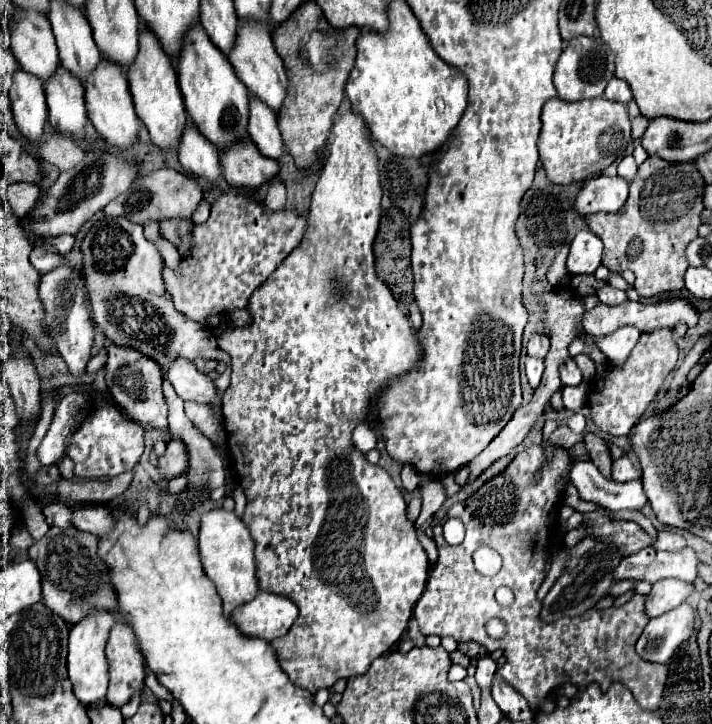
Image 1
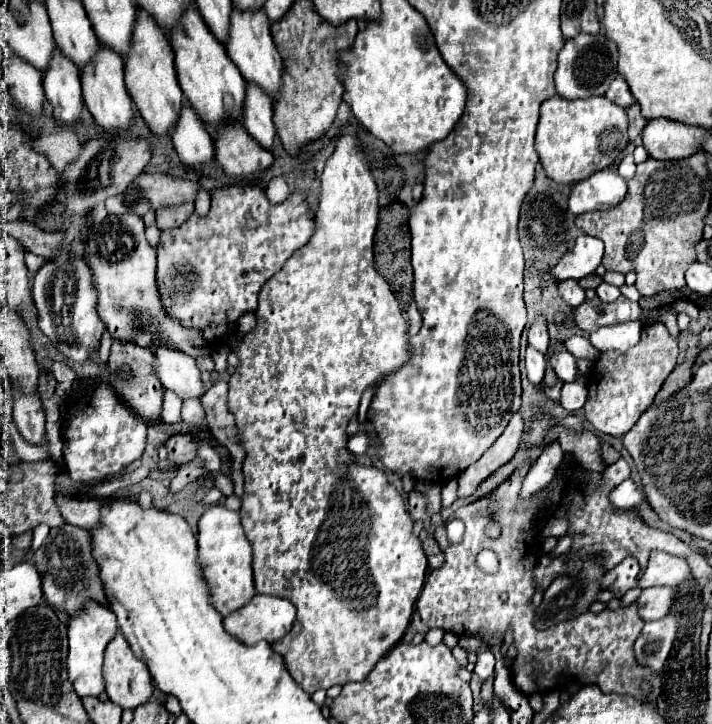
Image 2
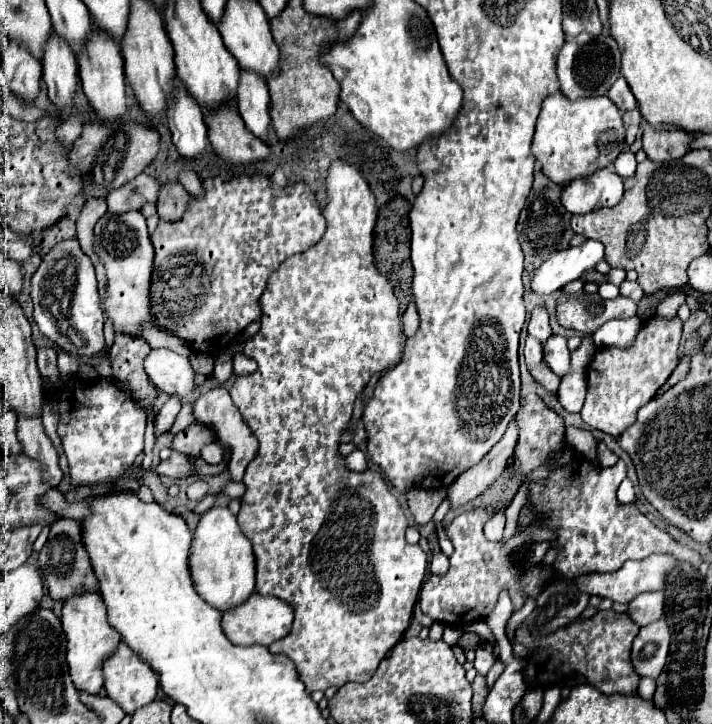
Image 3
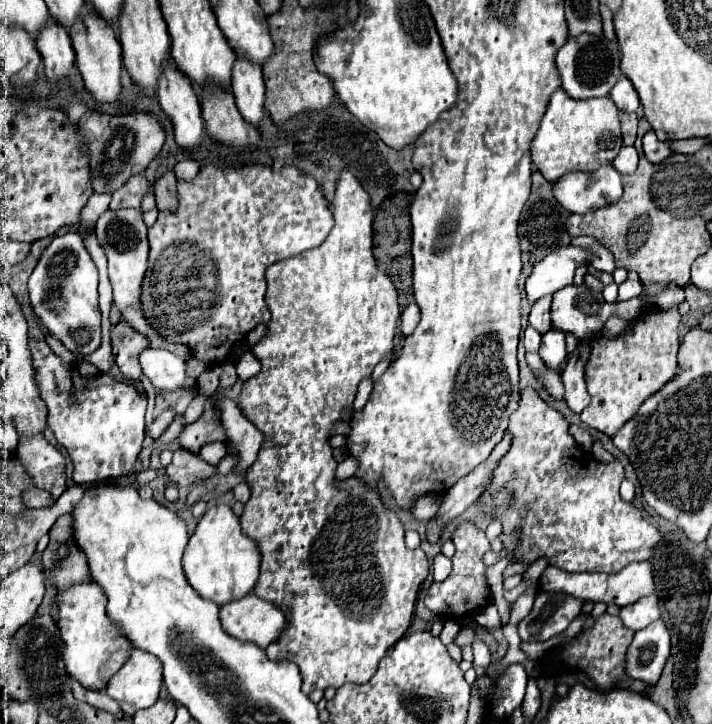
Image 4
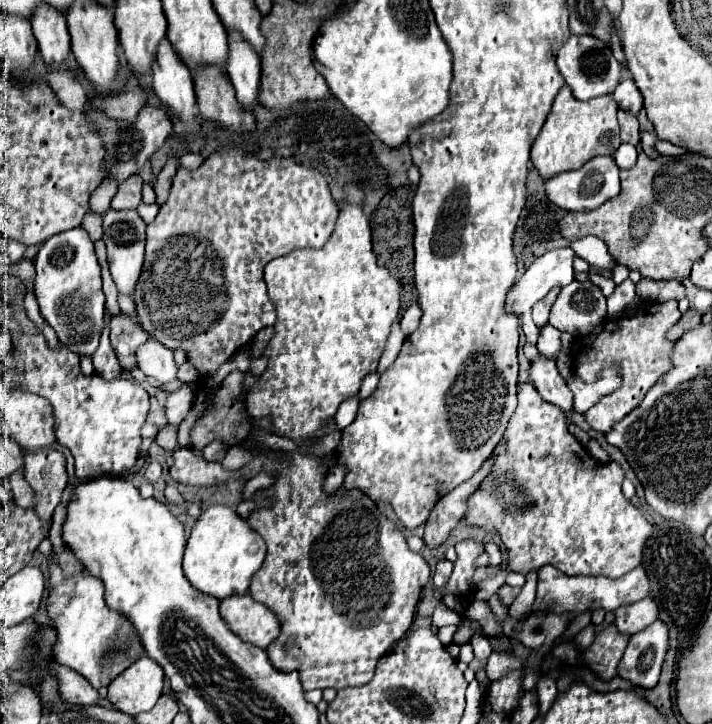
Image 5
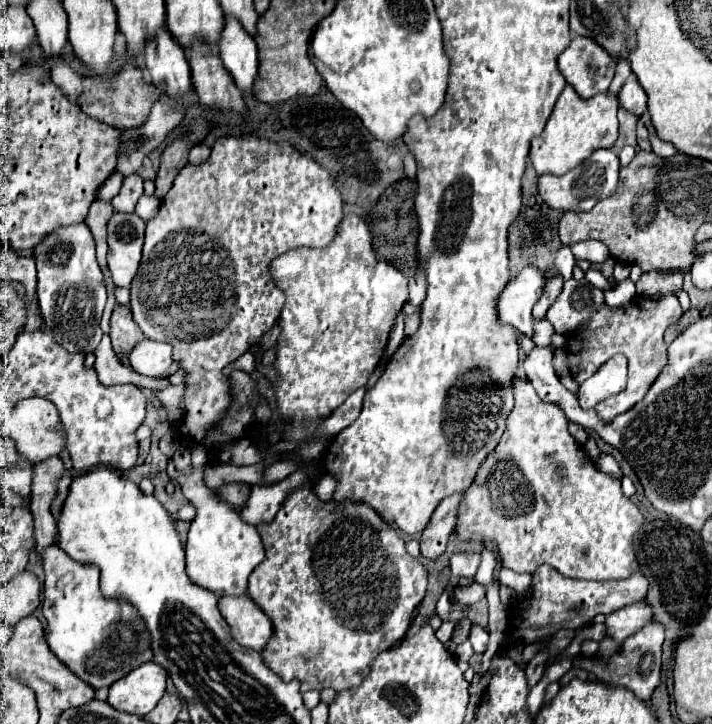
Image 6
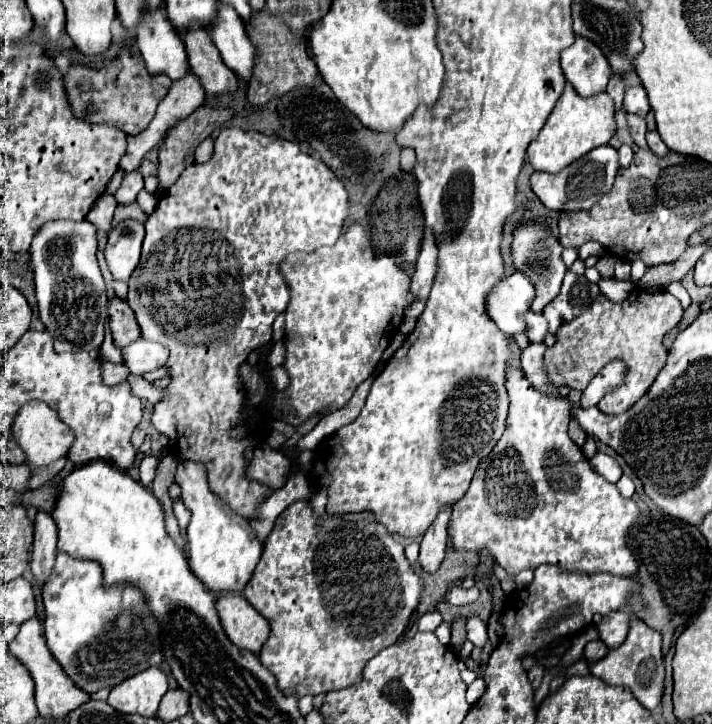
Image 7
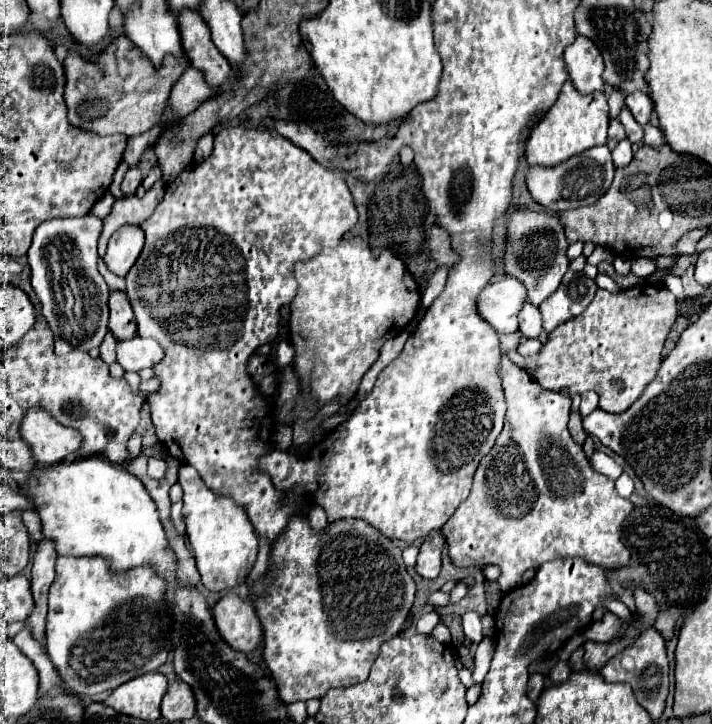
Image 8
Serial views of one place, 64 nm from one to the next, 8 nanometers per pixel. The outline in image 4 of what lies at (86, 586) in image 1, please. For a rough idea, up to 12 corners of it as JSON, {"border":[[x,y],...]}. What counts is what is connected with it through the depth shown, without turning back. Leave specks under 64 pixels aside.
{"border":[[72,514],[50,530],[42,568],[56,592],[92,582]]}

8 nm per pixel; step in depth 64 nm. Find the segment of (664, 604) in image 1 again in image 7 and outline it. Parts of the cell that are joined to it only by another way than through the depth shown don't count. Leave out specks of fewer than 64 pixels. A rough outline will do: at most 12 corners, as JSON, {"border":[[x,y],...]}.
{"border":[[610,612],[598,624],[608,648],[624,642],[632,612]]}

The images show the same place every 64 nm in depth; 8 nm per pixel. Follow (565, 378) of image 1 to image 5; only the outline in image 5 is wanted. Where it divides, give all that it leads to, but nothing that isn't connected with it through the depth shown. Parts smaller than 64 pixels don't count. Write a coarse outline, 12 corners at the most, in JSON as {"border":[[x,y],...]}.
{"border":[[554,326],[540,328],[536,348],[546,358],[558,358],[562,332]]}

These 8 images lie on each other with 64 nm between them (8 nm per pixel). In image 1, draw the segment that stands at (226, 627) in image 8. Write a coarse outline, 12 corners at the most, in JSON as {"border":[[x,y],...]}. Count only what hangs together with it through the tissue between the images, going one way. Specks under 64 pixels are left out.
{"border":[[260,590],[230,616],[240,632],[268,642],[284,636],[298,606]]}

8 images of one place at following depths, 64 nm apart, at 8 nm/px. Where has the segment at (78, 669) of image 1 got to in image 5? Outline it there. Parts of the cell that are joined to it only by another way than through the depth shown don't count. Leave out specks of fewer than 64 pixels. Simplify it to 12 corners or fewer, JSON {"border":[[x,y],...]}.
{"border":[[50,568],[56,660],[94,688],[144,654],[90,572]]}

